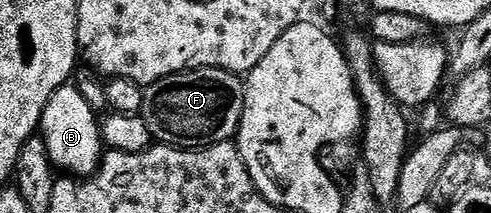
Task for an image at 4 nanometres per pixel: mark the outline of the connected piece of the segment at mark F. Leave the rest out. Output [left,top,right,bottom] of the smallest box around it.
[142,68,244,148]

